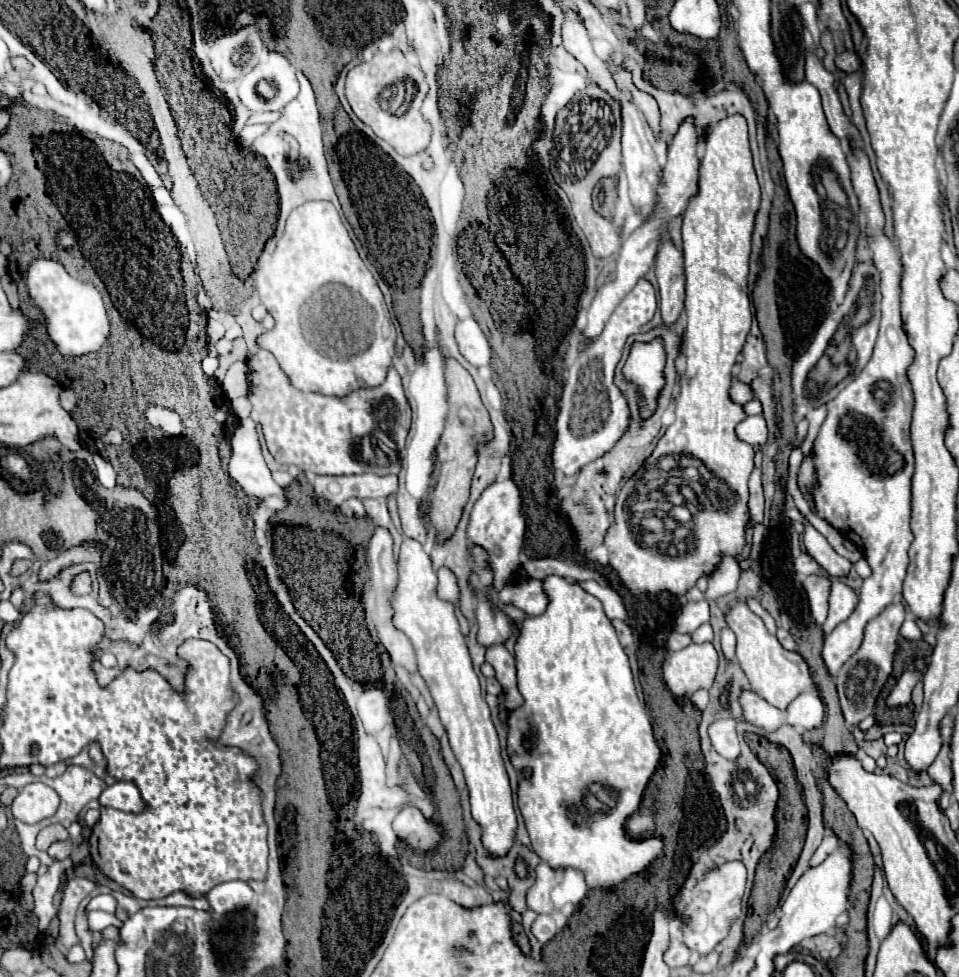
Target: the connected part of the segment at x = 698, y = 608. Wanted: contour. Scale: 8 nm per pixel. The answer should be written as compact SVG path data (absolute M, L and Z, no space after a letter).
M697 601L689 603L683 607L683 611L675 619L675 629L679 633L693 633L699 625L709 621L709 603L707 601Z

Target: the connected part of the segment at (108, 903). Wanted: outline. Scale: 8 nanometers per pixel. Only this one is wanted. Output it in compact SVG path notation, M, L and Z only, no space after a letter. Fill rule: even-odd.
M97 895L87 905L87 909L101 909L101 911L109 911L109 913L113 913L115 907L117 907L117 901L113 895Z

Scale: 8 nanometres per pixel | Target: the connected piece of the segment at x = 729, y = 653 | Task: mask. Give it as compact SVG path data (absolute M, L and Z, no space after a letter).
M727 627L721 629L721 649L727 659L735 657L735 633L731 633L731 629Z

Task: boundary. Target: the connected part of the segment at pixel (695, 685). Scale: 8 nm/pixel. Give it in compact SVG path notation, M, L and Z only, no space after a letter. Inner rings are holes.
M713 643L689 645L669 653L663 663L663 679L673 695L691 697L699 689L711 689L717 673L717 651Z

